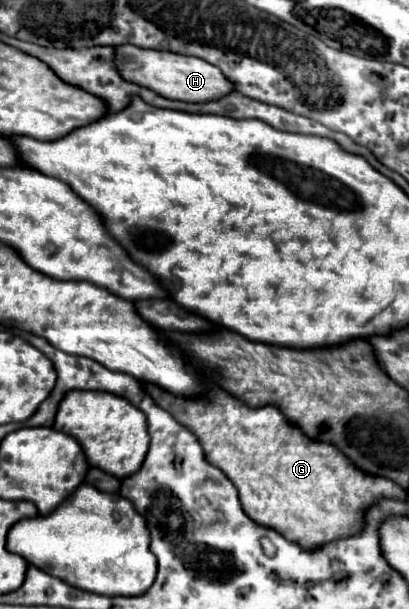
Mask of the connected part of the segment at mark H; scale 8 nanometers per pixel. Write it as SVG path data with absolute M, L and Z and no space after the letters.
M118 46L118 70L122 76L134 84L140 84L144 88L150 88L152 92L170 98L170 100L182 100L182 102L214 102L230 92L234 92L234 84L222 74L220 68L212 66L210 62L202 58L172 54L166 50L144 50L138 46Z

